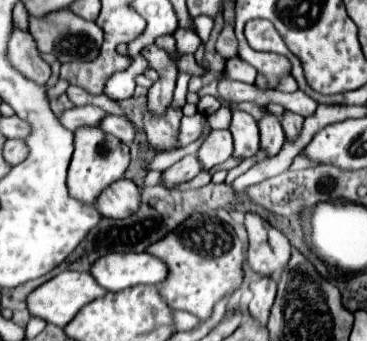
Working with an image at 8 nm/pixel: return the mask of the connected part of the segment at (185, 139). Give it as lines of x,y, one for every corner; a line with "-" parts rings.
196,114
192,118
184,116
180,130
178,130
178,142
180,146
188,146
190,142
194,142
200,134
202,134
202,124
204,124
204,116

